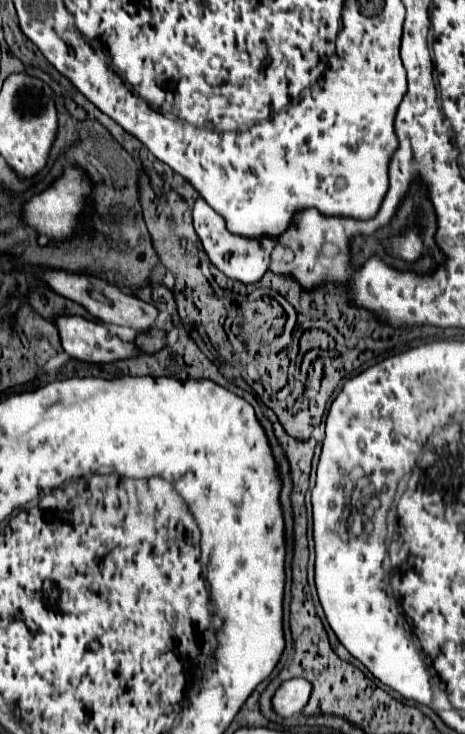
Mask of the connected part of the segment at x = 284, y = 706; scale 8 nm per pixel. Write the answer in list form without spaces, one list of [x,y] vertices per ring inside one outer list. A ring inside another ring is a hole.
[[[293,678],[283,682],[271,700],[275,714],[279,714],[281,718],[291,718],[293,714],[299,714],[307,704],[309,694],[311,694],[311,684],[303,678]]]

